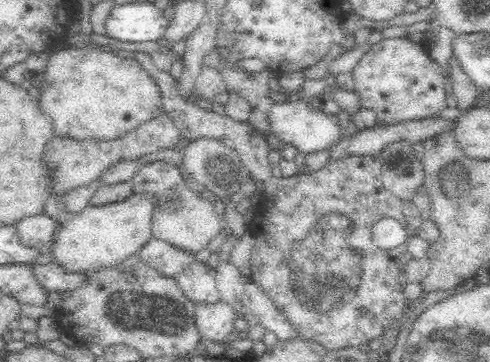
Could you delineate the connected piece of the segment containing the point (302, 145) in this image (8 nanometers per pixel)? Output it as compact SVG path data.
M304 101L273 102L268 110L268 119L269 132L280 139L281 144L294 146L304 155L328 149L343 138L339 119L322 111L317 103L311 105Z

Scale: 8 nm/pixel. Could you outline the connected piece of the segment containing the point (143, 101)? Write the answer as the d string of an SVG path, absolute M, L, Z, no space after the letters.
M59 46L46 60L43 80L42 98L36 101L40 112L48 120L52 118L56 136L74 138L78 142L94 140L106 143L124 138L140 125L165 112L159 86L148 71L136 59L125 59L114 53L107 55L105 49L87 46L66 49Z

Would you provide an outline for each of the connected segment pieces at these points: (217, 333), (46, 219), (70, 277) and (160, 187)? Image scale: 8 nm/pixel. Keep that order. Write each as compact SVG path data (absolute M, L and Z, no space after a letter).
M200 301L194 302L194 306L194 324L200 338L225 344L237 318L234 309L224 301L214 304Z
M44 213L30 215L15 223L24 245L44 248L52 243L57 221Z
M32 262L28 264L34 278L40 286L48 293L55 293L56 290L64 292L64 290L74 290L76 286L80 286L80 282L84 280L82 273L68 272L64 267L58 265L56 262L48 262L48 264L37 264Z
M160 160L156 162L149 162L138 166L138 171L131 179L133 193L154 193L156 195L155 203L156 210L153 214L152 234L154 238L164 240L179 250L184 250L187 254L193 254L200 252L201 250L208 248L208 243L212 238L216 238L218 234L223 234L224 221L214 211L214 205L206 201L206 199L200 197L196 192L192 192L188 187L188 184L181 176L181 168L178 168L172 164L168 164L166 160Z

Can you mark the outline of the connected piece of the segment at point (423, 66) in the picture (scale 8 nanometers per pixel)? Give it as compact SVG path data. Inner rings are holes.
M387 33L386 38L374 43L351 73L362 107L376 113L378 124L435 117L448 107L442 67L420 45L410 43L401 33Z

